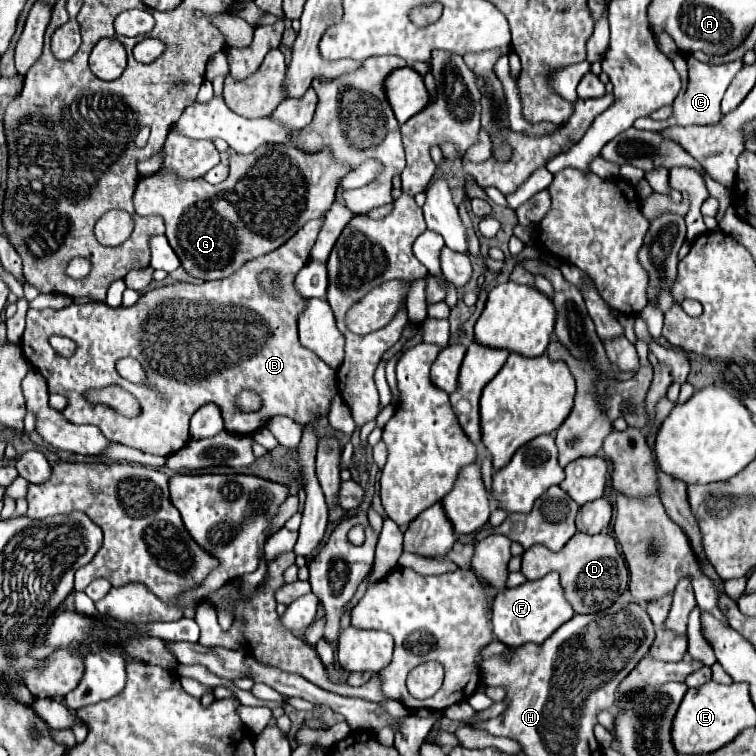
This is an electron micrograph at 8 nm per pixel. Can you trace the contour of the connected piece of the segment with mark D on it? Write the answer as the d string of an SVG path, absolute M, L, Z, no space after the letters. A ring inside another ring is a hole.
M577 532L559 552L551 552L547 546L541 544L525 550L521 572L527 576L527 580L539 580L553 570L561 574L565 596L577 614L595 614L609 608L627 590L629 584L625 560L617 550L615 538L609 534L591 536L585 532Z

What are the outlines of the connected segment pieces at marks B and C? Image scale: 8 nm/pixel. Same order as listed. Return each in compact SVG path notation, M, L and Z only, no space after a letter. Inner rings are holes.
M311 220L307 222L293 238L289 238L283 246L277 250L249 260L237 274L231 274L223 280L203 282L203 284L187 284L177 282L171 286L155 288L149 292L143 292L137 300L137 304L129 308L111 308L105 302L93 302L93 304L71 304L61 310L29 310L27 312L27 326L25 334L21 338L21 348L25 358L31 366L35 366L45 378L51 394L63 394L67 398L67 406L61 412L69 422L73 424L95 424L105 438L117 444L125 444L131 448L137 448L141 452L157 454L157 456L171 456L177 450L181 450L189 442L189 420L191 416L203 406L203 404L215 404L221 408L225 430L241 436L249 436L271 416L283 414L295 420L297 424L305 426L313 420L319 420L329 414L331 402L335 398L337 390L337 376L335 370L329 368L319 356L309 352L299 344L297 338L297 316L305 308L305 300L299 298L299 294L293 288L295 274L305 266L309 260L309 250L313 248L317 234L323 226L323 220ZM265 270L273 270L273 274L281 274L281 294L273 298L271 294L265 294L261 290L259 276ZM49 336L67 336L77 344L77 350L73 356L65 358L59 356L53 346L49 344ZM131 356L141 362L145 374L147 374L147 386L145 384L133 384L119 376L115 370L117 360ZM107 386L121 386L127 392L131 392L141 406L141 414L135 418L123 416L115 412L113 408L105 404L91 404L85 398L85 392L91 388L107 388ZM251 388L263 398L263 406L257 412L239 412L235 408L235 396L243 390Z
M675 54L671 60L673 60L673 66L681 74L681 80L683 80L683 88L673 102L673 116L663 120L663 122L655 122L651 118L639 118L633 126L643 128L643 130L661 132L661 130L671 128L671 126L709 126L709 124L717 124L719 118L721 118L723 94L729 88L729 82L735 78L737 70L741 70L743 60L735 60L735 62L721 64L721 66L703 64L695 58L691 58L691 54ZM685 68L687 68L687 80L685 80Z

